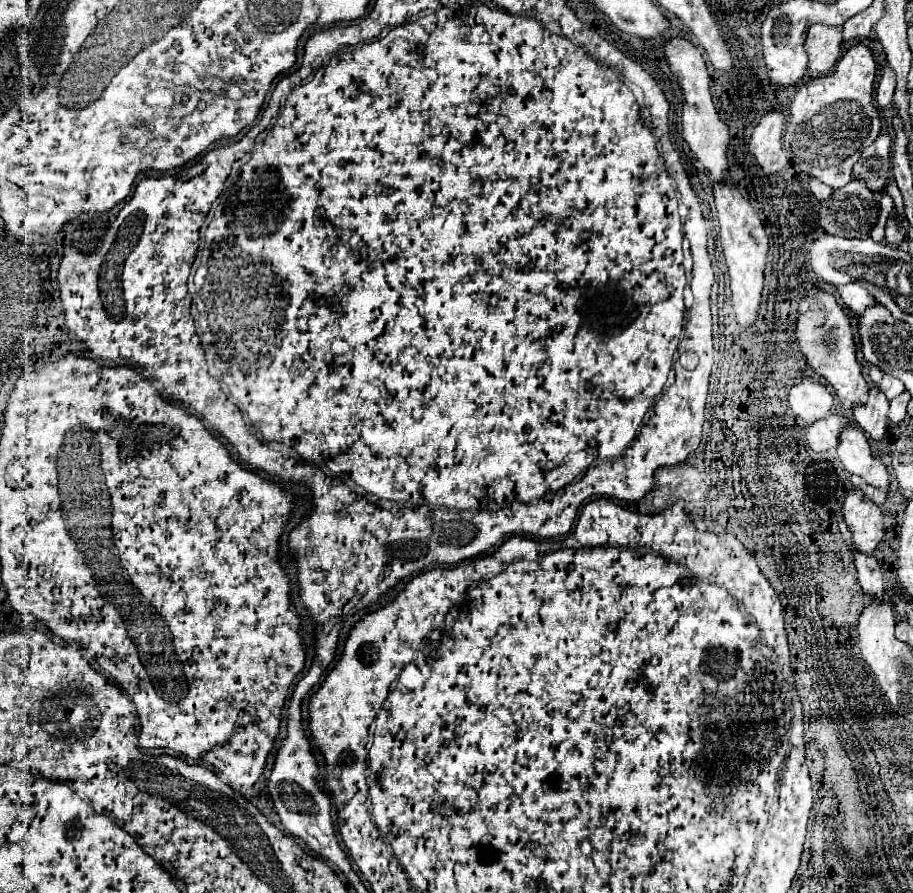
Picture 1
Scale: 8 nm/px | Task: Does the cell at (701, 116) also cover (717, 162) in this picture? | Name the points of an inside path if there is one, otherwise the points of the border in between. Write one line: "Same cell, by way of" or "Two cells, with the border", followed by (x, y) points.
Same cell, by way of (712, 139)

